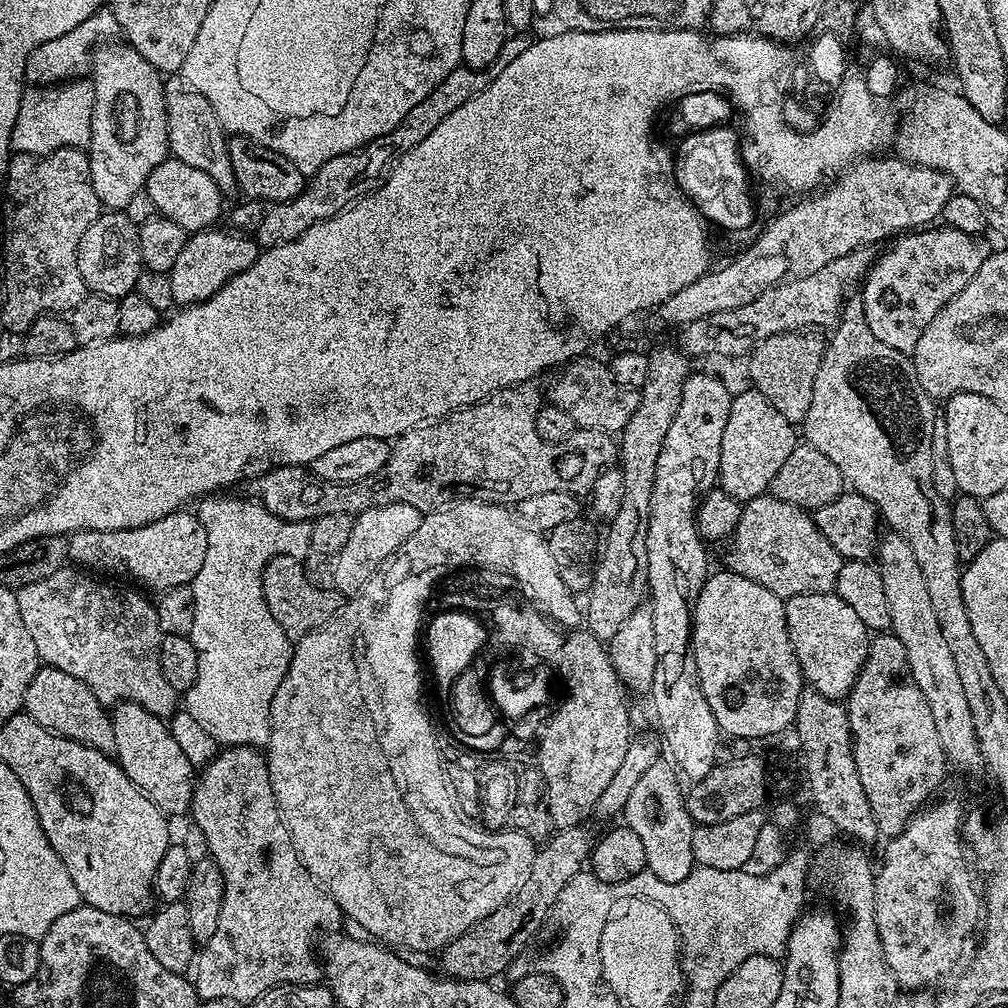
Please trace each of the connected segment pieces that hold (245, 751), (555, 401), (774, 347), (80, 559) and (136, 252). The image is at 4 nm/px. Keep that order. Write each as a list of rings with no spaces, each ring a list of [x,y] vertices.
[[[225,747],[220,753],[205,766],[204,772],[199,773],[196,788],[192,791],[192,807],[190,809],[191,823],[201,828],[202,834],[206,838],[208,847],[208,856],[222,870],[224,879],[224,897],[222,898],[222,914],[218,914],[218,930],[214,930],[214,938],[210,938],[199,949],[198,955],[194,961],[194,983],[196,986],[197,997],[201,1001],[205,1000],[227,1000],[235,1002],[247,1002],[256,1000],[262,994],[266,994],[272,988],[280,984],[318,984],[322,980],[322,964],[315,956],[316,952],[316,931],[319,928],[336,928],[342,921],[340,907],[333,902],[328,893],[316,883],[306,866],[298,858],[296,848],[292,844],[292,835],[288,833],[288,826],[284,822],[284,817],[280,814],[280,807],[276,805],[276,795],[270,782],[268,773],[268,761],[265,753],[258,748],[230,748]]]
[[[588,359],[570,360],[553,375],[557,376],[553,378],[548,392],[546,388],[547,403],[558,410],[566,410],[566,414],[574,418],[577,429],[593,428],[596,432],[604,432],[600,434],[619,434],[624,431],[626,422],[630,422],[630,414],[634,414],[634,410],[640,405],[640,393],[618,386],[603,359]]]
[[[812,330],[783,332],[763,340],[747,357],[751,387],[764,395],[774,410],[782,414],[782,418],[793,422],[802,422],[806,418],[806,410],[810,410],[810,398],[814,394],[814,378],[824,356],[825,343],[825,337]]]
[[[188,510],[171,512],[166,514],[166,518],[158,518],[146,526],[130,530],[74,532],[67,537],[67,541],[68,558],[73,565],[93,573],[113,572],[128,580],[137,580],[141,589],[153,588],[156,594],[183,584],[191,585],[206,559],[206,530],[199,515],[192,513],[191,516]]]
[[[124,210],[101,211],[78,242],[78,270],[89,293],[119,298],[133,291],[142,271],[140,230]]]

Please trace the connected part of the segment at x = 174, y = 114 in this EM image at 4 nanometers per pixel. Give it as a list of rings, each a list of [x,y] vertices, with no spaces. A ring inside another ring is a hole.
[[[172,74],[164,80],[164,97],[166,98],[166,114],[168,115],[168,151],[173,157],[186,166],[195,166],[203,170],[218,182],[221,192],[225,194],[237,191],[234,178],[234,166],[230,166],[229,137],[226,135],[218,114],[214,114],[214,106],[202,98],[194,89],[189,88],[183,75]]]

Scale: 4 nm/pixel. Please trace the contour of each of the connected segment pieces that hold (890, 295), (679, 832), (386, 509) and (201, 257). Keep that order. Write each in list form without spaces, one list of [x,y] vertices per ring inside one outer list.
[[[928,226],[923,230],[912,230],[907,234],[897,235],[887,245],[889,248],[877,255],[872,269],[864,277],[862,311],[866,326],[870,326],[870,334],[874,334],[878,342],[883,342],[893,350],[911,354],[918,346],[918,338],[922,338],[922,330],[930,326],[934,314],[938,314],[942,306],[946,306],[958,293],[966,290],[970,278],[974,278],[982,262],[986,262],[990,255],[990,247],[988,248],[984,239],[983,235],[962,234],[962,230],[954,230],[947,226]]]
[[[657,759],[646,774],[638,778],[638,786],[634,786],[630,802],[626,802],[622,820],[638,834],[638,838],[642,838],[642,846],[646,846],[647,871],[662,878],[662,882],[682,882],[696,864],[692,853],[694,821],[686,807],[685,789],[680,789],[681,777],[677,769],[664,760]]]
[[[406,502],[374,506],[356,513],[350,526],[350,538],[346,538],[346,546],[342,546],[342,550],[338,550],[332,560],[332,587],[344,598],[351,598],[362,591],[371,575],[414,534],[421,517],[422,513],[414,506],[406,506]]]
[[[232,230],[216,231],[191,233],[185,239],[174,266],[167,272],[177,305],[201,304],[203,300],[210,299],[214,294],[218,294],[218,290],[222,290],[222,286],[226,286],[226,282],[230,282],[230,278],[254,266],[254,262],[259,258],[262,249],[255,239]]]

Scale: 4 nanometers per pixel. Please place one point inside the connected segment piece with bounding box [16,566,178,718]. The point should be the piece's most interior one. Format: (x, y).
(109, 638)

